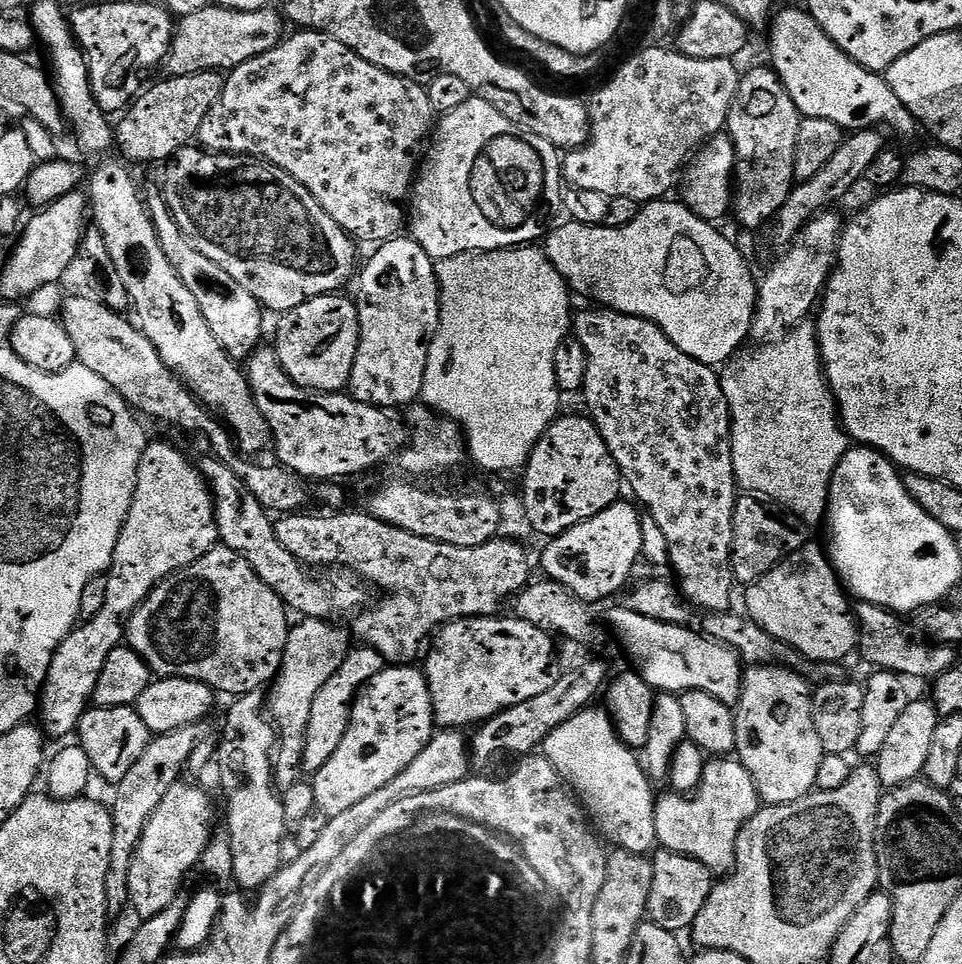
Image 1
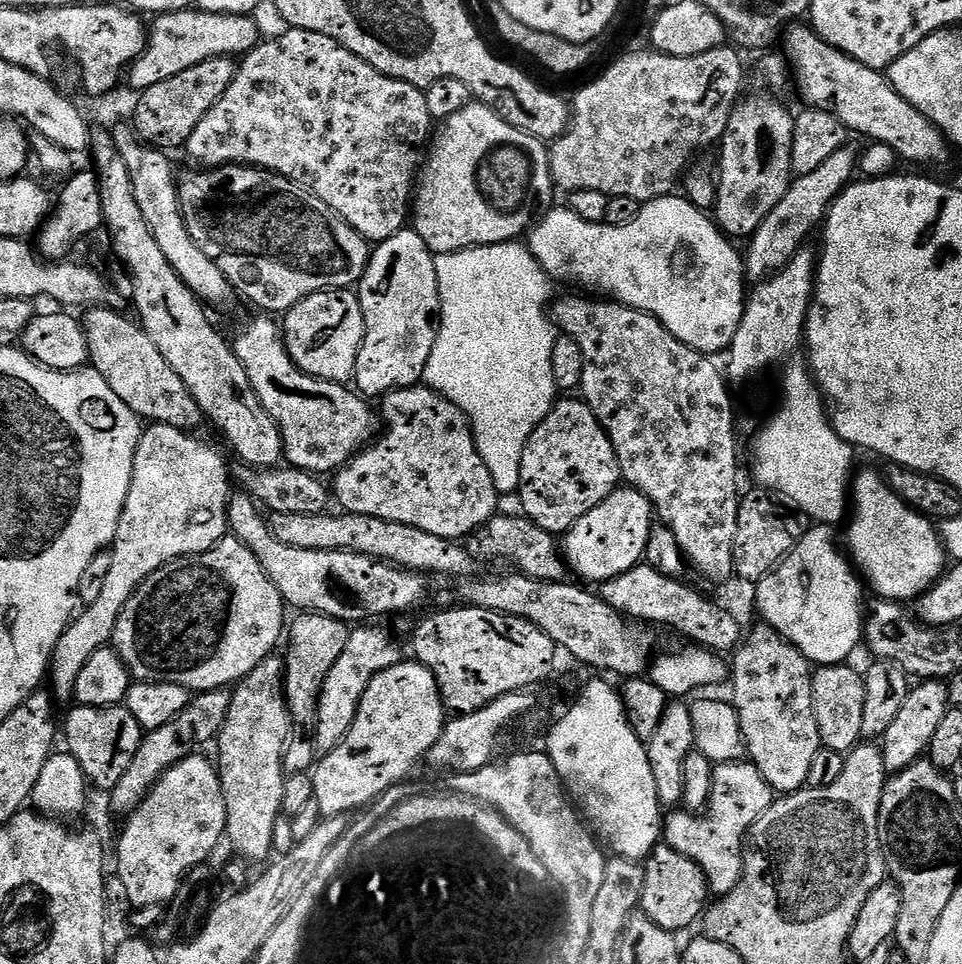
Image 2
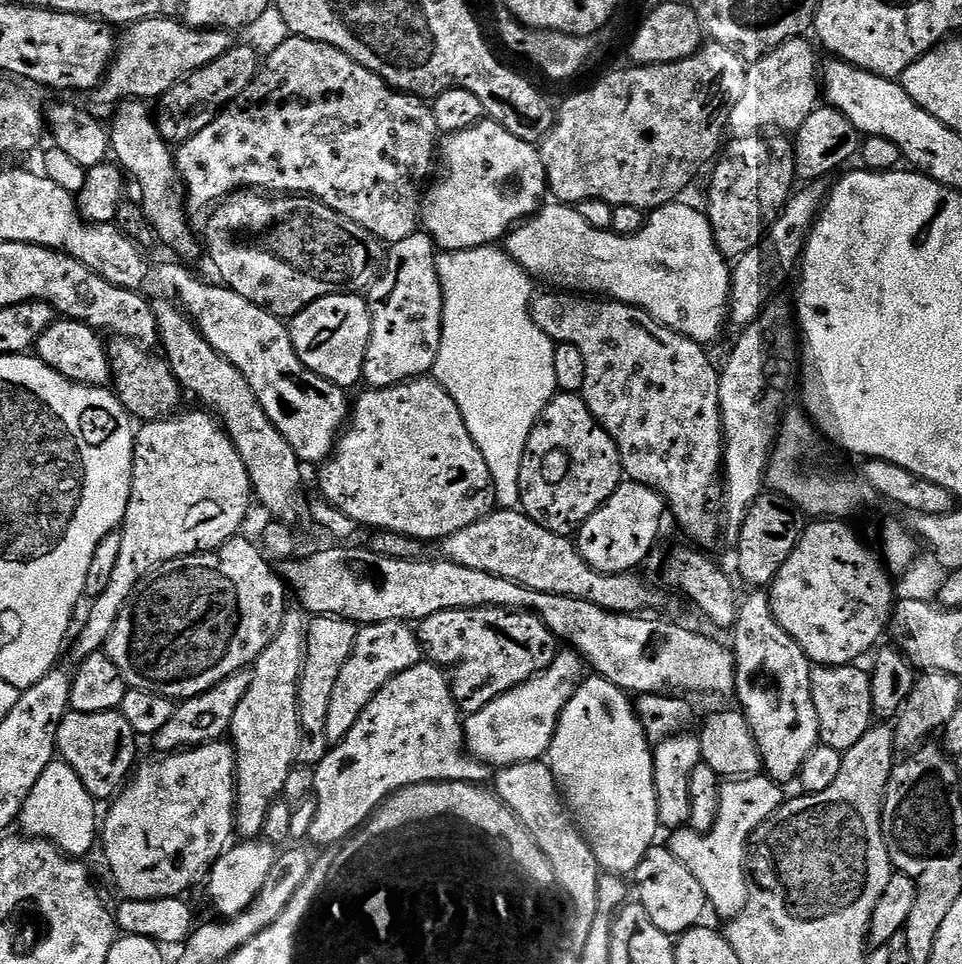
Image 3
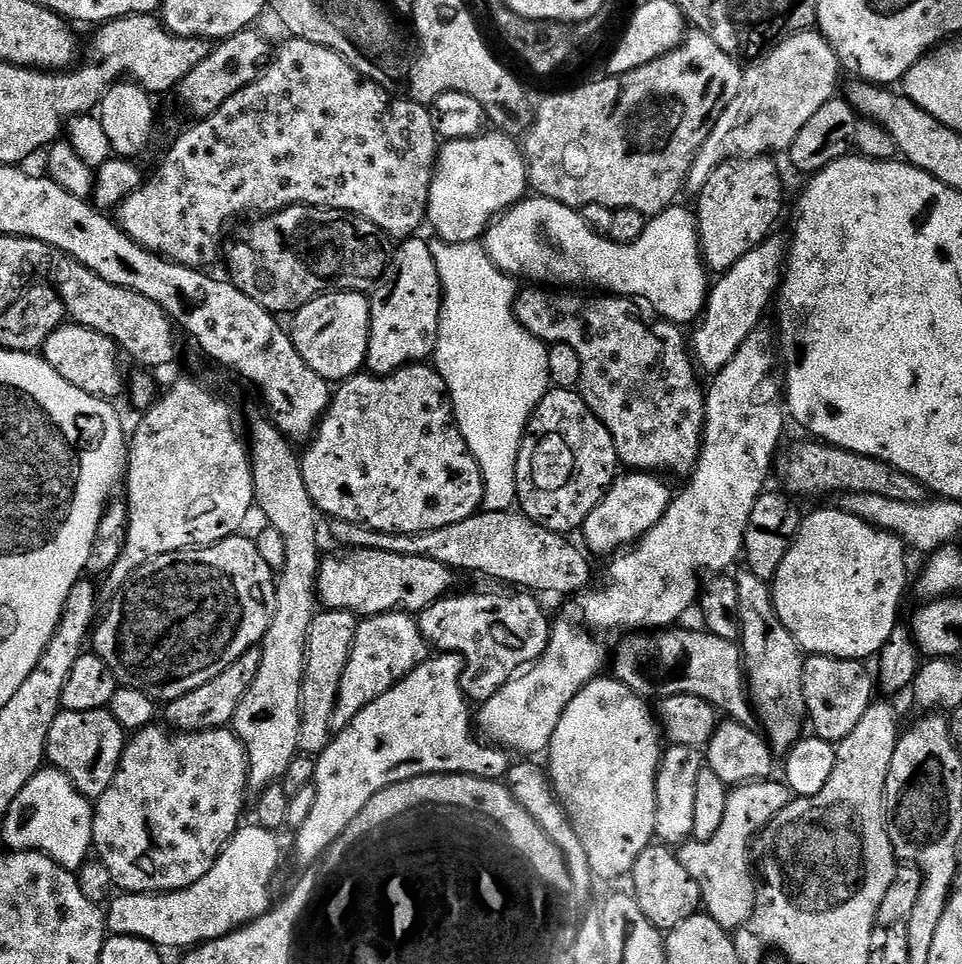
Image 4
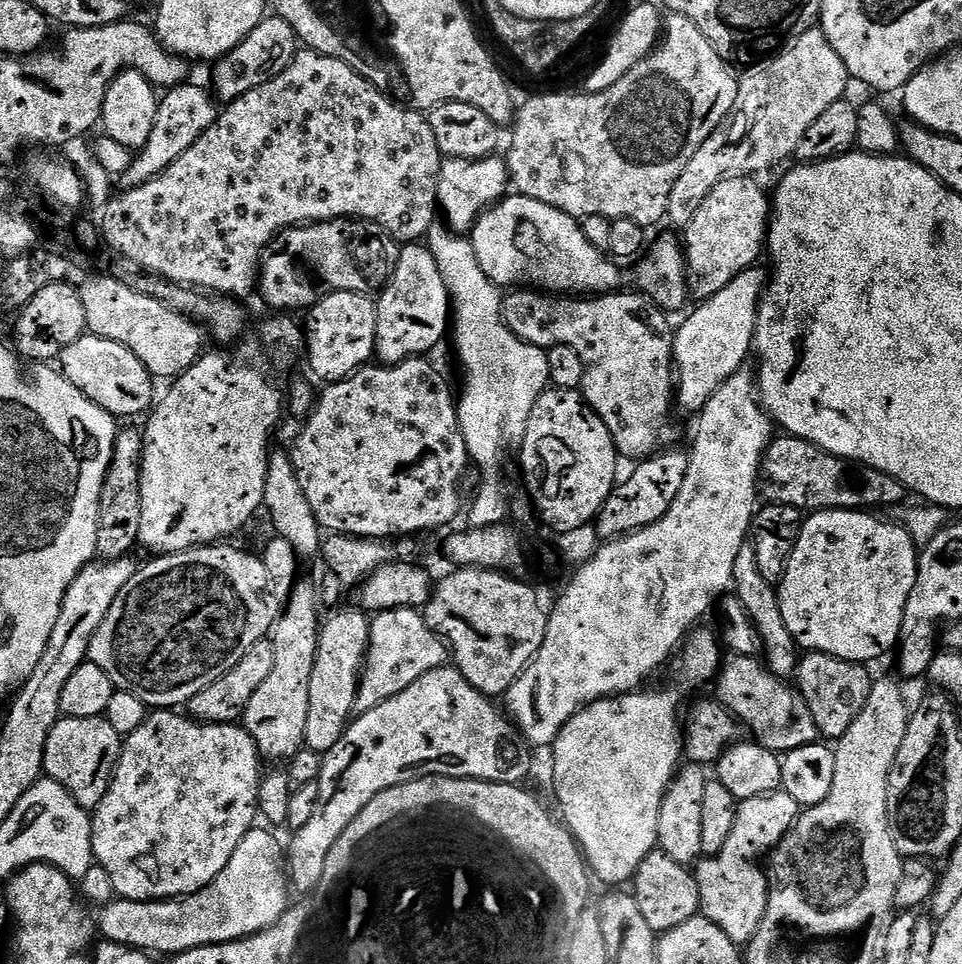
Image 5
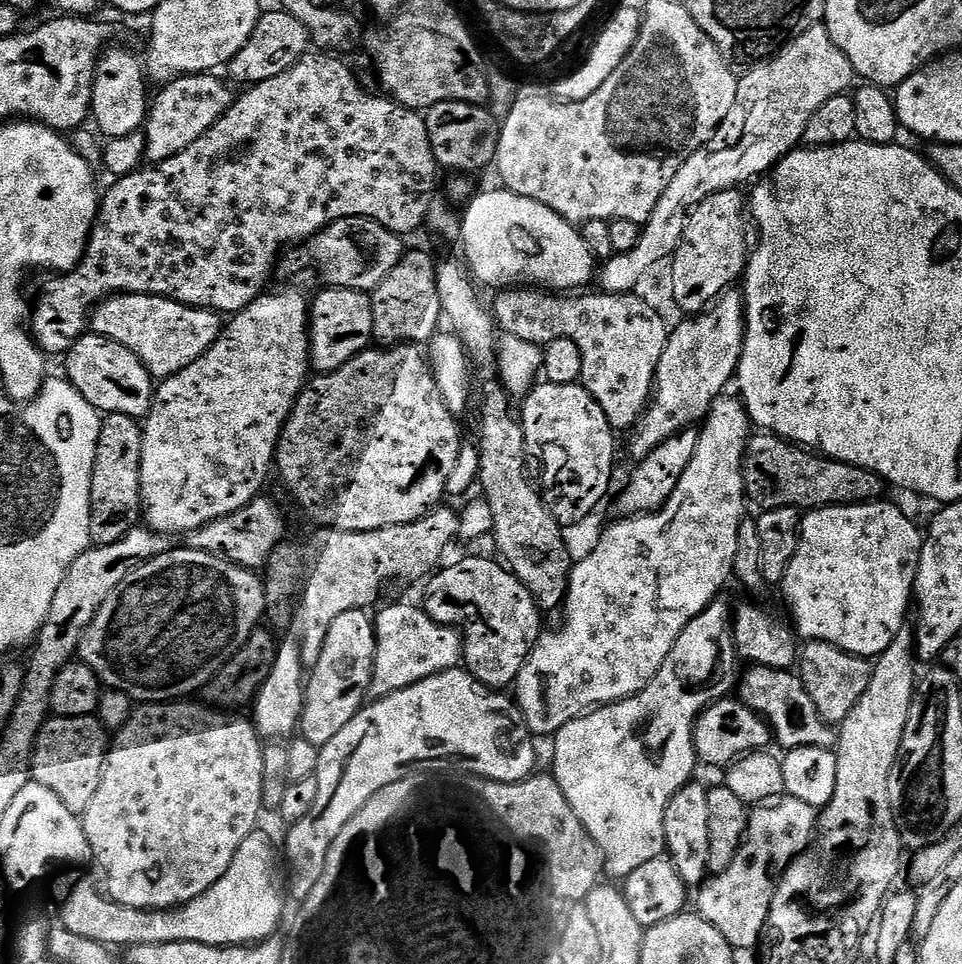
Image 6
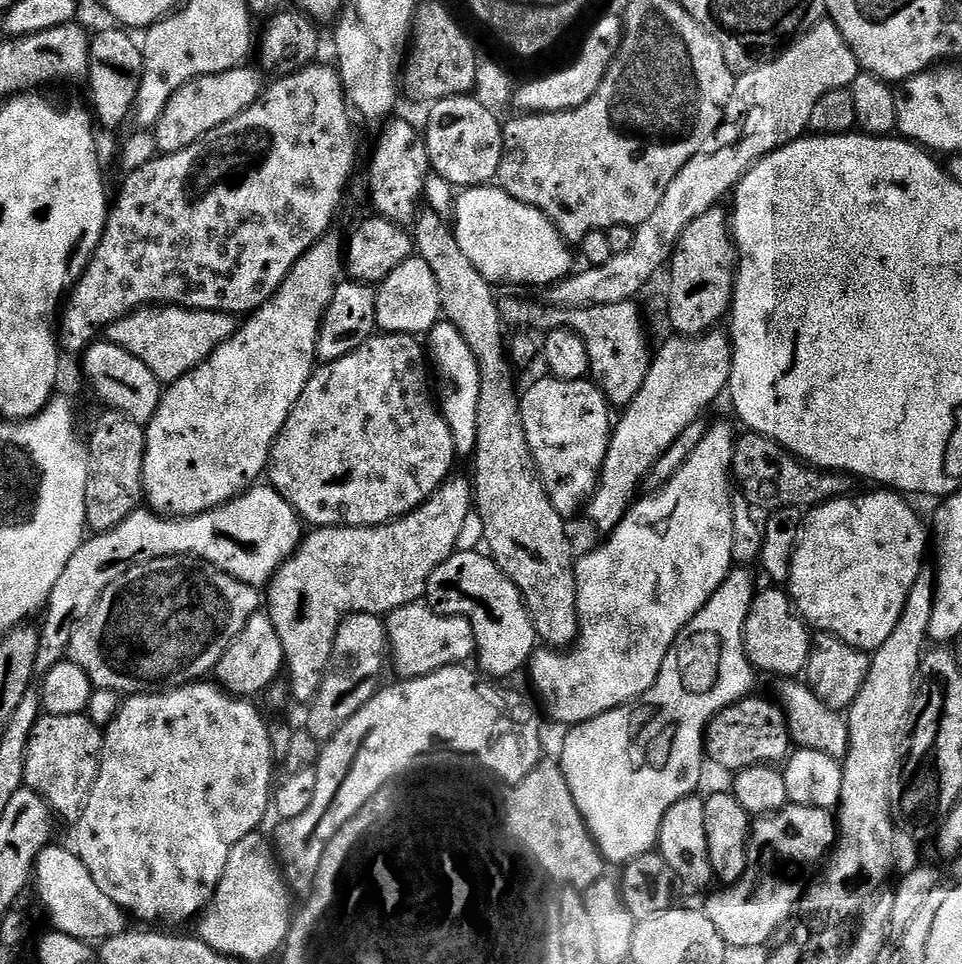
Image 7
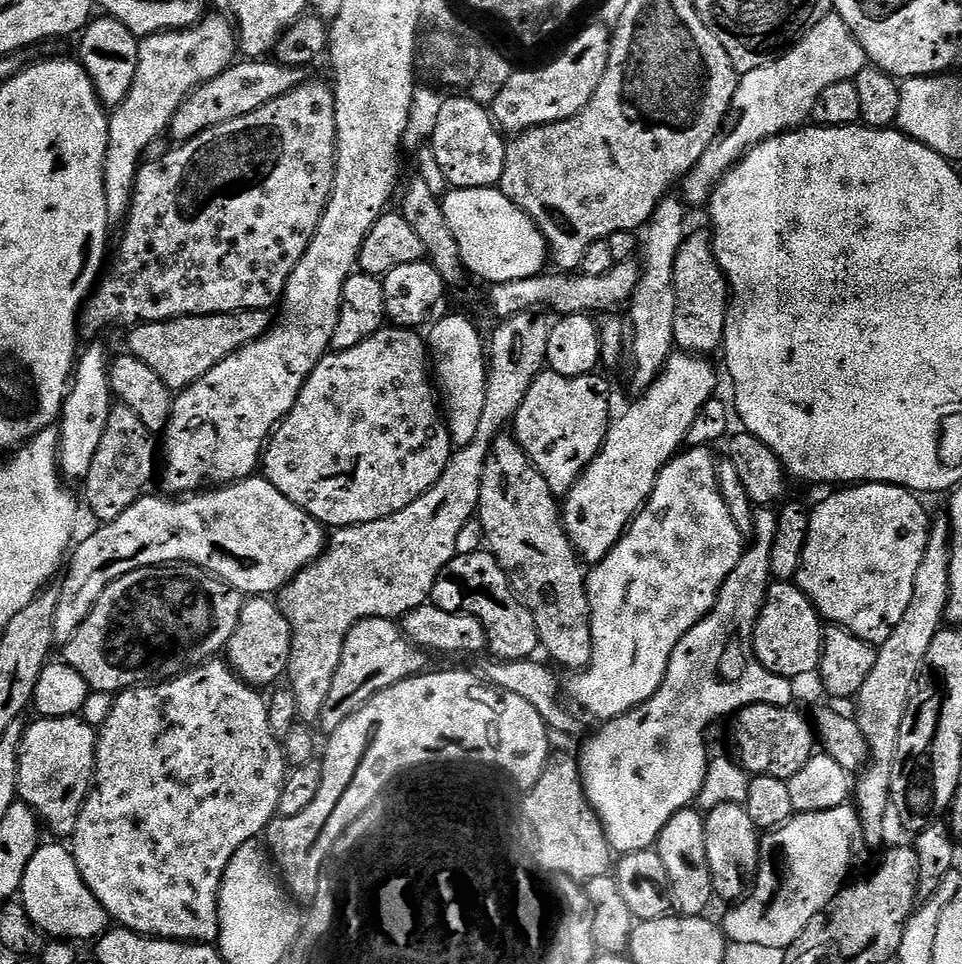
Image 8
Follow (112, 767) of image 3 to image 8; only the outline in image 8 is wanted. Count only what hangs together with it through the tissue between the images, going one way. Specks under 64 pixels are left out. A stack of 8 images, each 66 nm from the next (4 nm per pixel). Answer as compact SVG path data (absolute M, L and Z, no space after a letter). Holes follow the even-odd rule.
M67 716L66 718L50 718L45 720L43 718L33 719L33 724L29 723L24 729L24 737L20 743L20 761L18 762L18 796L23 803L27 804L37 817L42 821L43 827L48 828L53 832L53 837L56 838L70 838L76 832L78 826L78 818L80 817L80 811L84 808L84 803L88 797L89 791L94 783L94 777L96 775L96 742L98 739L97 729L91 728L84 719L80 716Z

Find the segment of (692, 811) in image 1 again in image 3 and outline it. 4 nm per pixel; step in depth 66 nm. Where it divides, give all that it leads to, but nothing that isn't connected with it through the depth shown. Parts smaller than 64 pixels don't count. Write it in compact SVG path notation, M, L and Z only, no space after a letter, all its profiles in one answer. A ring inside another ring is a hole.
M767 774L747 778L728 778L720 785L720 809L713 828L706 833L696 832L689 826L677 828L666 840L674 858L698 878L702 890L706 890L711 911L716 911L724 922L733 920L746 906L748 897L748 846L752 836L775 814L784 803L786 793L781 785Z

